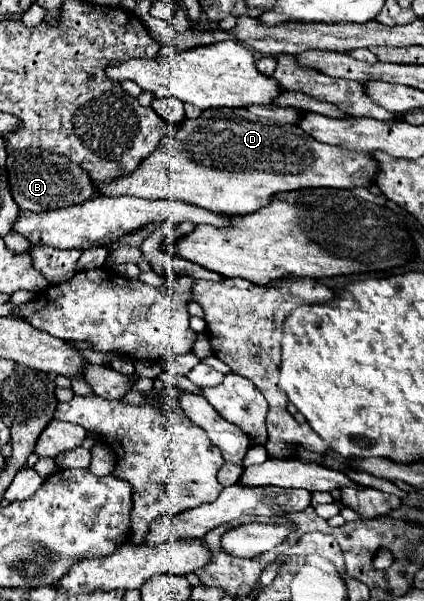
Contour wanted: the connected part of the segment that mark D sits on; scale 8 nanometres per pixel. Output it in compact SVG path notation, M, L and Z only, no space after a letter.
M205 109L197 119L185 119L173 133L165 135L157 149L145 157L133 173L115 177L111 183L93 183L95 195L117 197L133 195L141 199L177 199L189 205L225 215L247 215L269 203L269 197L279 191L295 191L305 187L365 187L373 183L377 163L369 153L347 151L315 141L297 125L281 125L261 119L247 109Z

